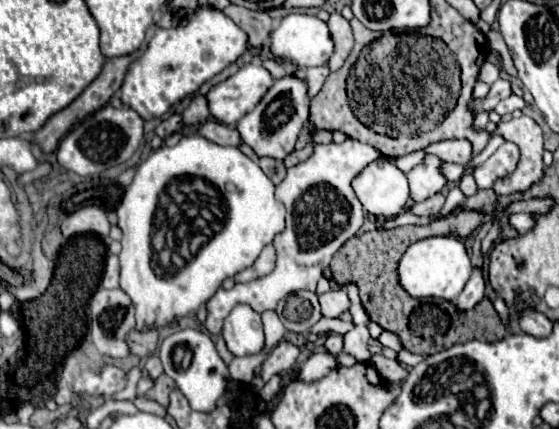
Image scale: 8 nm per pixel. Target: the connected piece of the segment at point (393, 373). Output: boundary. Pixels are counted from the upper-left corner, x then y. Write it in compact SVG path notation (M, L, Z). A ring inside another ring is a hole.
M372 355L370 363L372 363L374 369L384 377L384 381L386 381L388 385L394 385L394 383L398 383L398 381L402 381L402 379L406 377L406 369L404 369L398 361L386 359L384 355Z

